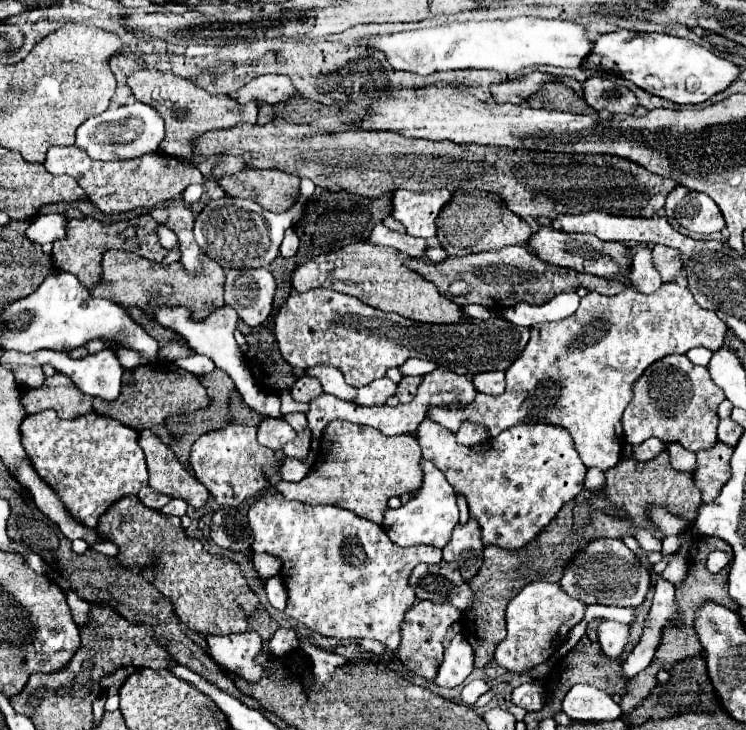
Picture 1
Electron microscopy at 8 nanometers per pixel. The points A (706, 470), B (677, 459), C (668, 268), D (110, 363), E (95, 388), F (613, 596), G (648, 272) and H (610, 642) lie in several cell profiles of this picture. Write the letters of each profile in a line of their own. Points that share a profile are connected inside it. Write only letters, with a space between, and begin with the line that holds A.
A
B
C
D E
F
G
H

